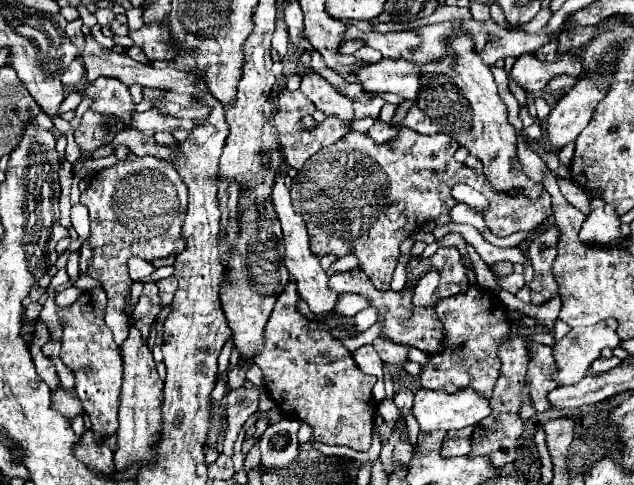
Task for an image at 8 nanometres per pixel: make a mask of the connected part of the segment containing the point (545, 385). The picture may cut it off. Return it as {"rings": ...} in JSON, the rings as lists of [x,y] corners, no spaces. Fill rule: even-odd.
{"rings":[[[530,342],[528,348],[534,354],[534,358],[528,362],[528,374],[526,374],[530,398],[538,412],[546,412],[548,410],[548,392],[560,386],[552,380],[552,372],[556,372],[556,360],[552,360],[550,346]]]}

